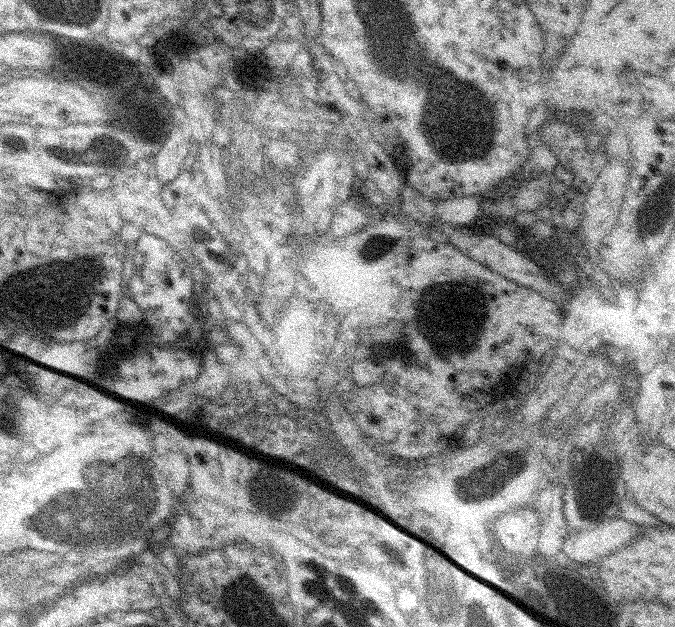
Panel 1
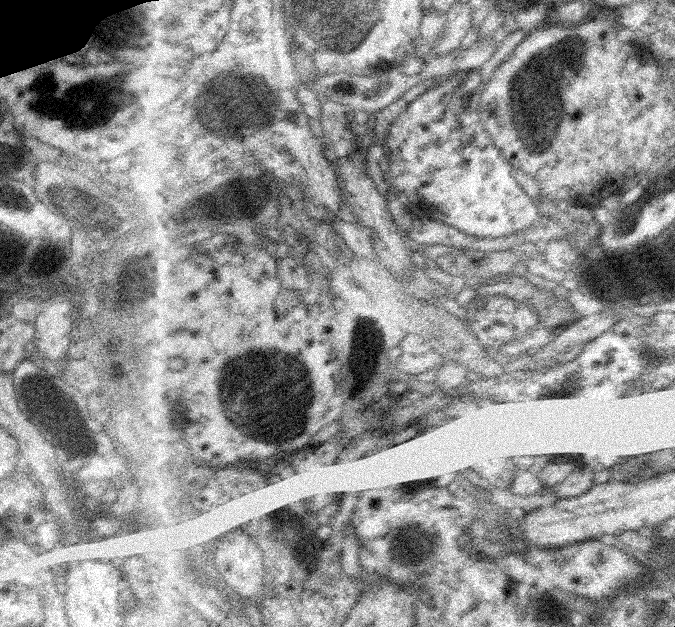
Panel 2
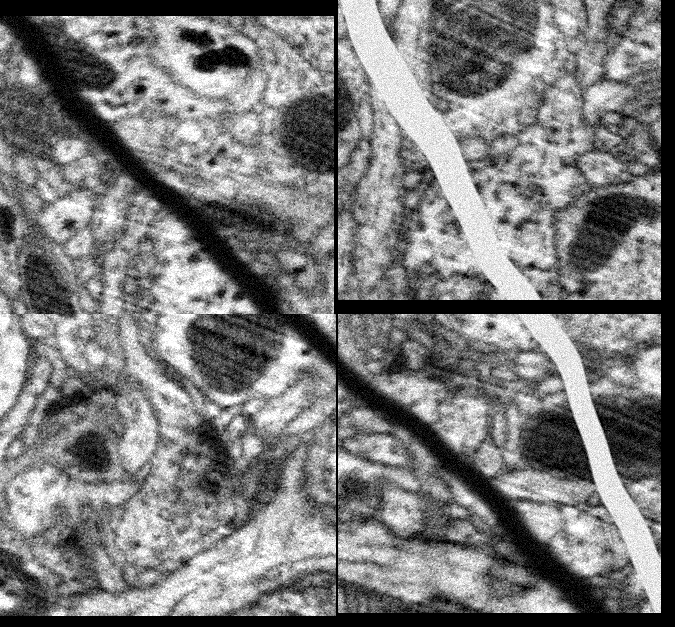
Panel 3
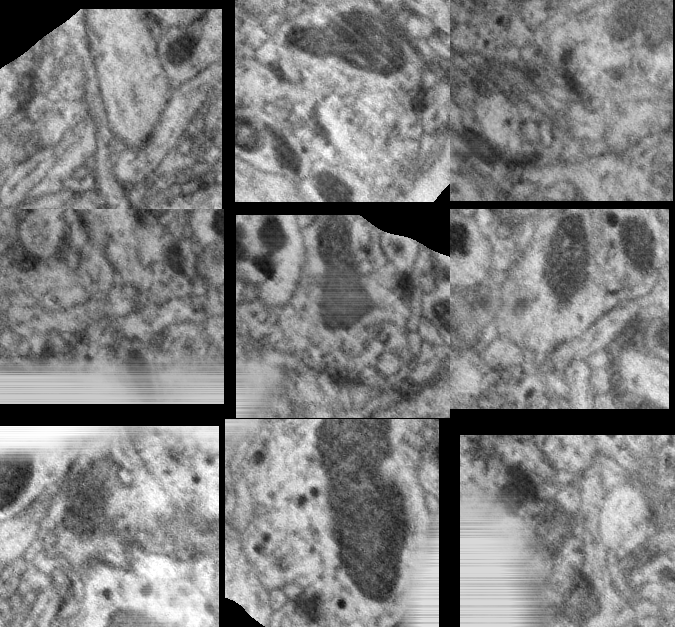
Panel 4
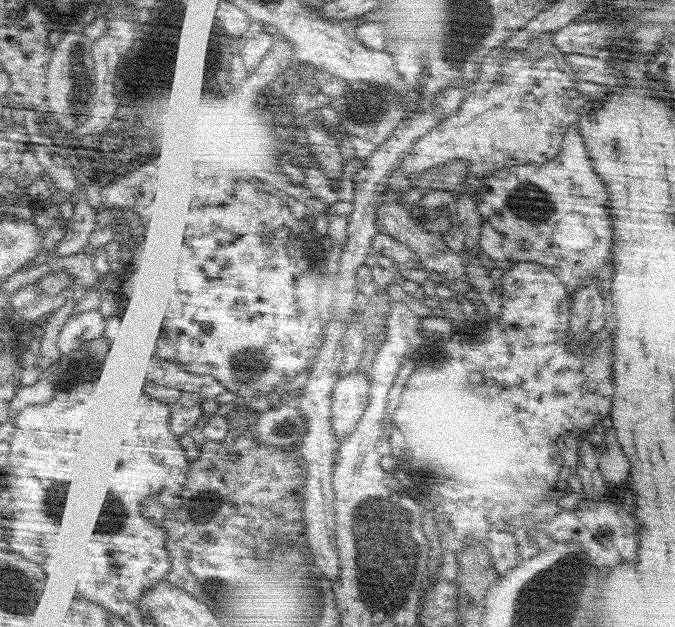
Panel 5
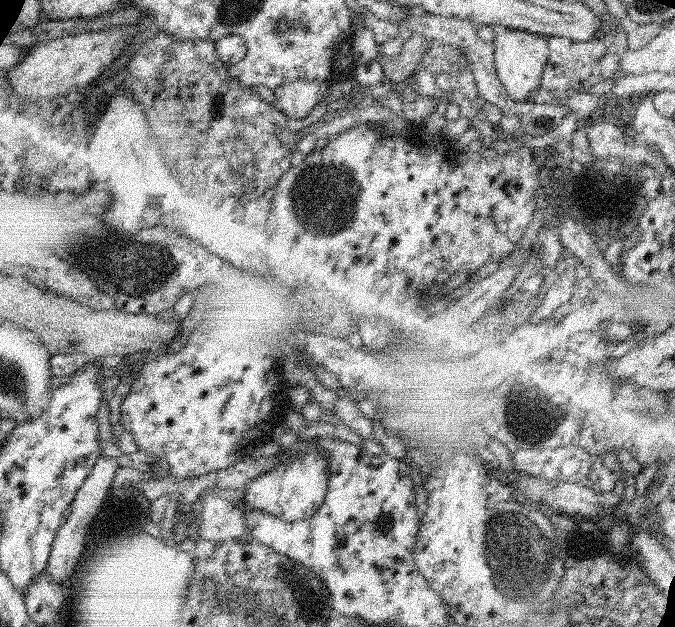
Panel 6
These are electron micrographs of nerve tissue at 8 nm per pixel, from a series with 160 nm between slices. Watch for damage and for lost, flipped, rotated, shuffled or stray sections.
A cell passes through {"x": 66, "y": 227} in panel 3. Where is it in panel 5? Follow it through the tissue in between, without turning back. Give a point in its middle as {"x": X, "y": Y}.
{"x": 12, "y": 244}

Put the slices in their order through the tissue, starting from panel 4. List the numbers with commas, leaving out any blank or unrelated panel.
4, 1, 2, 3, 6, 5

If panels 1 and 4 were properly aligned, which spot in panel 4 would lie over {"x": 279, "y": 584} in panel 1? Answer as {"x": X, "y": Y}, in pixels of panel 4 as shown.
{"x": 305, "y": 305}

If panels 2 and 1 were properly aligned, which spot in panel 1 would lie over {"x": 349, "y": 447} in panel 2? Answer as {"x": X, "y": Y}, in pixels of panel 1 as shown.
{"x": 440, "y": 211}

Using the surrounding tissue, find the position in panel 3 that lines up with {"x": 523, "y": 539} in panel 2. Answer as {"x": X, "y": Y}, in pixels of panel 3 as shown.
{"x": 374, "y": 571}

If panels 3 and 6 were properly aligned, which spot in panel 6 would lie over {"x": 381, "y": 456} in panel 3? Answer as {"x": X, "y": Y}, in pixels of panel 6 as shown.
{"x": 170, "y": 301}

